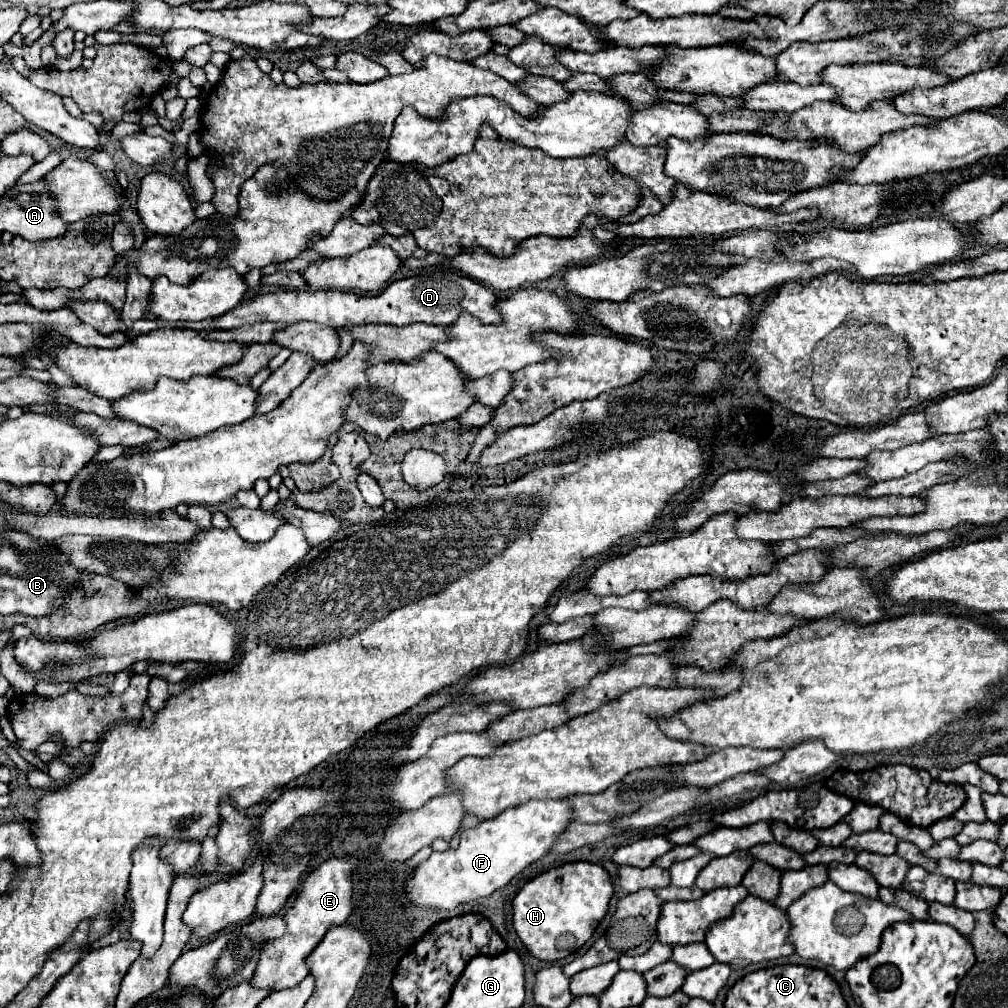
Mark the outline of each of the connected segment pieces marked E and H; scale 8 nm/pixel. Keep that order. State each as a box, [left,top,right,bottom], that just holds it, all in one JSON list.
[[253,858,353,990],[513,862,613,960]]

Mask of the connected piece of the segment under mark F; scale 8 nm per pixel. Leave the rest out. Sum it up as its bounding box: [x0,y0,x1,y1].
[407,798,573,910]

